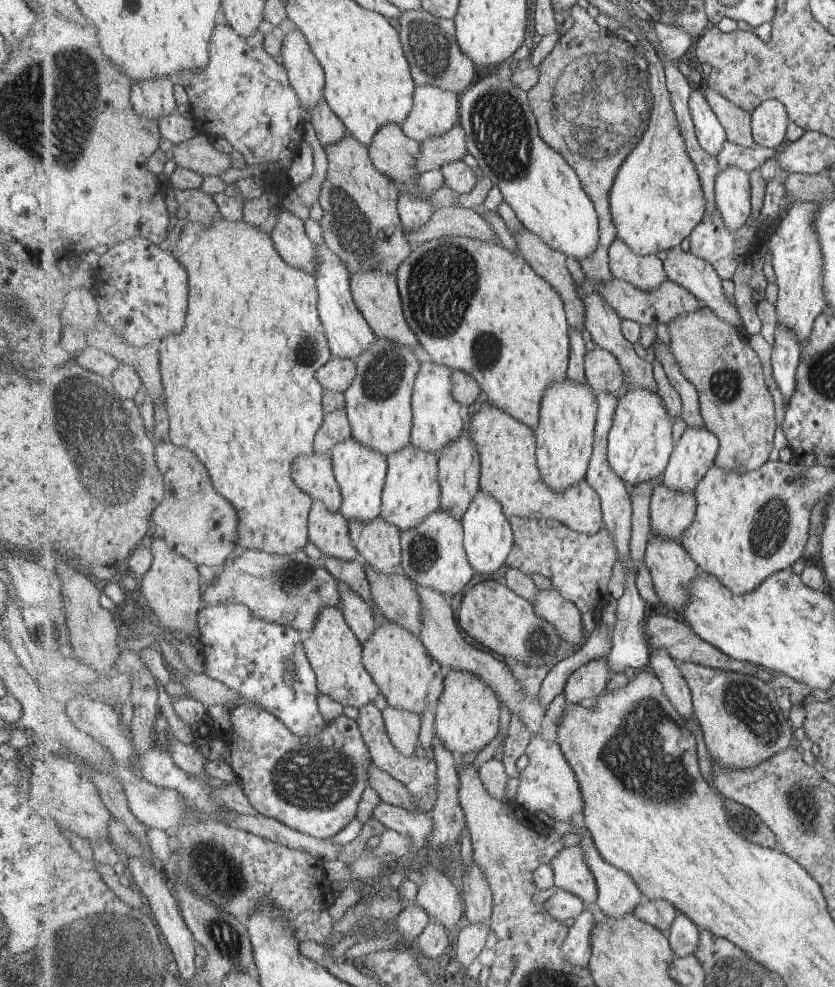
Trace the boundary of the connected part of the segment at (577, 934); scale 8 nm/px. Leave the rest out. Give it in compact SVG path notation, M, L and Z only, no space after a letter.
M585 912L575 920L570 928L565 942L562 944L562 953L565 960L573 966L584 969L590 966L592 955L592 932L595 926L593 912Z

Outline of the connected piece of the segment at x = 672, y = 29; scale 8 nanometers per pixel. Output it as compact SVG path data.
M655 21L654 25L661 50L670 59L678 61L691 48L694 38L689 31L661 21Z

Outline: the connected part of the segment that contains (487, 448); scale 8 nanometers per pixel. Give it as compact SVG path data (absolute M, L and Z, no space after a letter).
M484 402L480 411L476 412L471 420L470 435L478 444L481 452L482 473L480 488L492 494L502 504L503 510L509 519L517 515L519 518L536 516L543 519L559 520L567 528L586 534L595 534L599 529L605 528L604 514L602 513L602 499L599 493L591 486L587 478L571 484L567 490L553 490L546 484L538 465L538 446L536 431L527 423L511 416L501 407Z

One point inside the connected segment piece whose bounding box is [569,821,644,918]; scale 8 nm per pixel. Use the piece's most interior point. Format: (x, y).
(619, 894)

